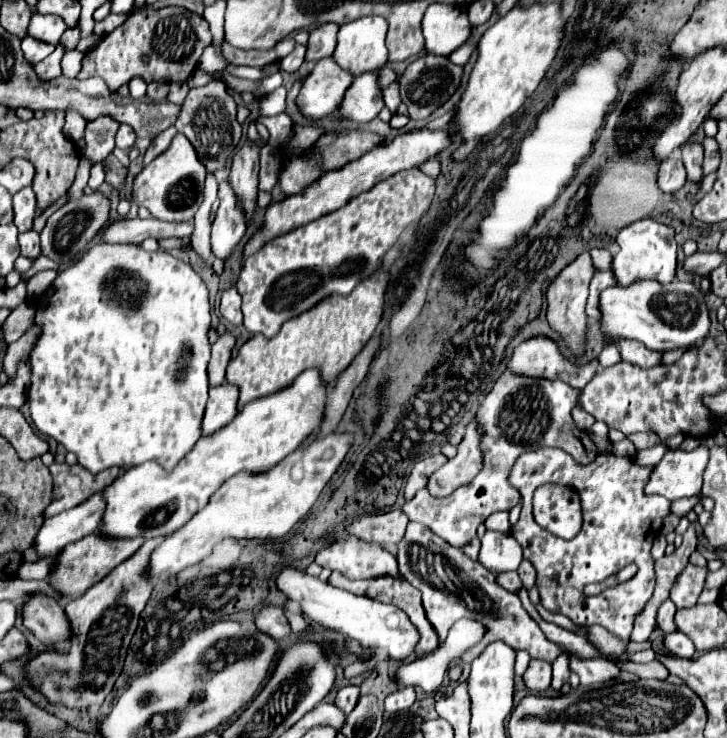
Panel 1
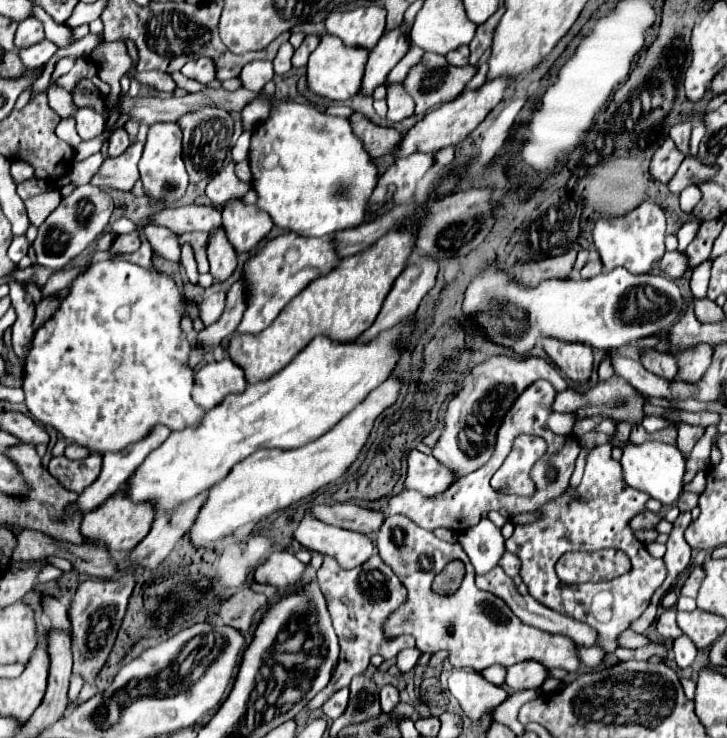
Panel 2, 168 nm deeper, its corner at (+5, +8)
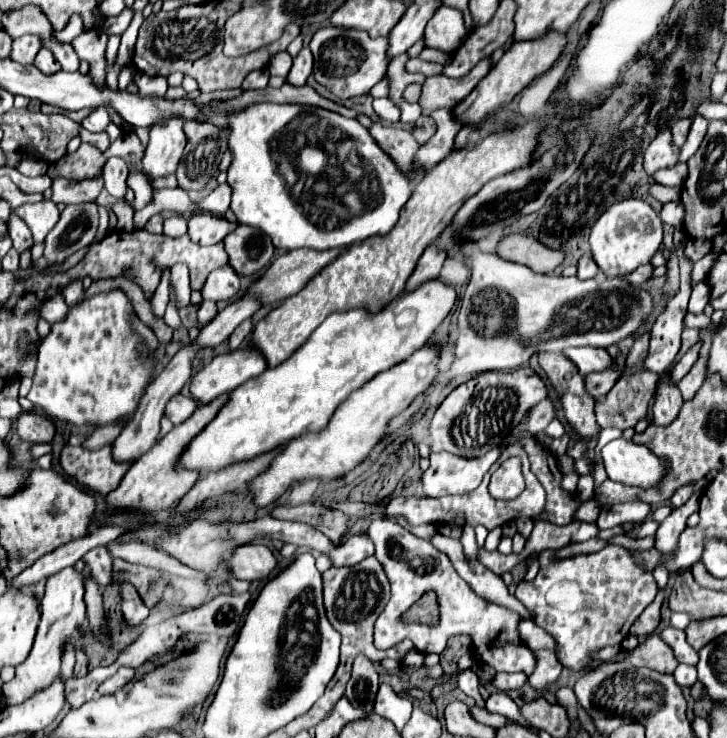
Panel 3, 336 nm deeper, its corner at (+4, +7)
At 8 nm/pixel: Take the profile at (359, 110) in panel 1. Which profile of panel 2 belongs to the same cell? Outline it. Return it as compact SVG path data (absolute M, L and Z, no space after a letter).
M400 23L396 29L390 29L382 35L382 41L370 51L366 73L362 81L362 93L370 95L374 87L382 85L390 73L390 69L408 53L408 25Z

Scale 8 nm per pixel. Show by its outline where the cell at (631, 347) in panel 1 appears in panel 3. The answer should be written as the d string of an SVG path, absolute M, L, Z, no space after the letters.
M665 374L657 384L655 402L651 406L653 424L659 424L659 426L671 424L675 416L679 414L681 404L683 404L683 398L681 398L679 388L671 382L671 374Z

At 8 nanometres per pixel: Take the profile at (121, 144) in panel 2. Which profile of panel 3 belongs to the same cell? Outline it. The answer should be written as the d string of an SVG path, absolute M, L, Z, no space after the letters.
M111 156L105 164L103 164L103 178L105 178L105 190L115 196L115 198L123 198L125 190L127 190L127 164L121 156Z

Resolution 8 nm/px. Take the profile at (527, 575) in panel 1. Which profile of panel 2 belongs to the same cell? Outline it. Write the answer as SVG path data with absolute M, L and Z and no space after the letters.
M506 551L504 555L502 555L502 561L498 563L510 577L516 577L518 575L518 569L520 569L520 561L518 561L518 557L516 555L512 555L510 551Z

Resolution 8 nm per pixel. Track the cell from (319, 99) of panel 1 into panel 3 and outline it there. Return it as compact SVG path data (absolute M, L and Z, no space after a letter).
M335 26L319 28L309 44L315 56L313 76L315 80L331 90L337 98L353 98L355 94L367 94L383 76L389 64L387 38L369 38L359 30L339 30Z

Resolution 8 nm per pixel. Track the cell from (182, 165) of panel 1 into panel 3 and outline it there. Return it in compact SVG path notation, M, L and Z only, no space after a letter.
M169 118L167 122L155 124L149 132L149 144L143 154L143 172L149 176L149 180L175 174L183 148L183 120Z

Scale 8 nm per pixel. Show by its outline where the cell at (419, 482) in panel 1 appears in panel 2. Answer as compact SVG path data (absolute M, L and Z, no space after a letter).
M416 449L408 455L408 489L416 489L422 495L436 495L446 491L456 479L458 475L444 467L436 457L424 455Z

